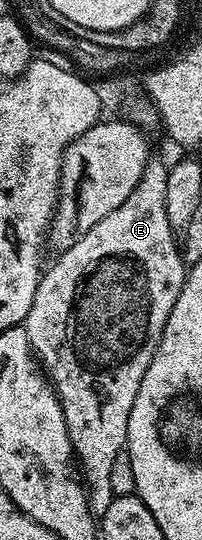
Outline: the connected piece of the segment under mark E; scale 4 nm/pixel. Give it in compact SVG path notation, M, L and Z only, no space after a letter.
M156 159L149 160L146 171L142 173L142 179L138 179L138 187L134 187L134 191L130 191L130 199L126 199L126 203L122 203L122 207L118 207L118 211L110 211L110 215L106 215L106 219L94 223L94 227L90 227L90 231L86 231L86 235L82 235L82 239L78 239L78 243L63 250L57 256L60 258L52 266L49 264L43 270L38 283L38 291L34 293L34 303L30 307L27 319L22 323L32 344L32 352L36 354L48 380L51 381L52 387L56 391L56 398L60 401L62 415L66 419L66 431L70 435L72 452L78 458L78 465L82 470L82 480L88 491L88 506L92 516L97 519L101 519L105 515L113 499L110 491L110 470L114 459L118 459L118 455L125 452L128 444L130 407L134 407L134 399L138 395L138 387L146 375L146 367L150 367L150 359L154 359L154 351L162 339L166 319L170 319L170 311L174 311L174 303L178 303L178 295L184 286L186 261L184 265L184 257L180 254L179 247L176 246L177 230L170 227L170 218L166 215L167 174L167 164L159 165Z

